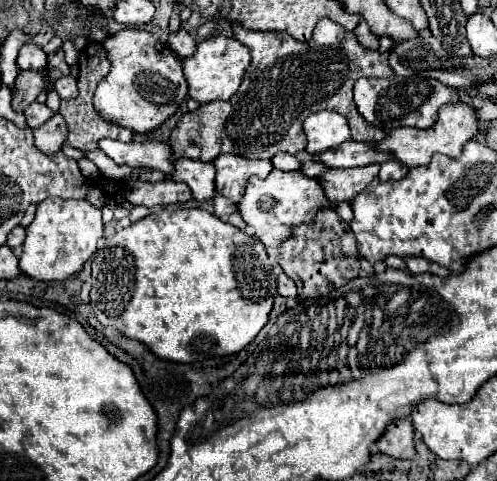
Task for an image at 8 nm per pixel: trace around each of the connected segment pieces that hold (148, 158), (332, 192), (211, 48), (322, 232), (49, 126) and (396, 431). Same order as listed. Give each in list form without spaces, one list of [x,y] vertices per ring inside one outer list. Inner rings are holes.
[[[105,138],[101,140],[101,150],[117,164],[127,164],[133,168],[151,168],[163,172],[165,176],[171,176],[175,170],[171,146],[163,142],[147,140],[141,144],[137,142],[123,144],[119,140]]]
[[[371,164],[365,168],[341,168],[327,170],[319,176],[319,182],[331,204],[353,200],[365,186],[377,176],[379,164]]]
[[[209,36],[197,44],[193,56],[183,58],[183,76],[189,84],[189,96],[199,104],[207,104],[213,100],[227,100],[241,84],[245,70],[251,64],[249,48],[241,42],[227,36]]]
[[[333,208],[319,210],[311,226],[301,224],[293,230],[291,238],[287,238],[279,248],[279,264],[283,272],[295,282],[301,298],[329,294],[331,290],[345,286],[349,280],[361,274],[357,240],[349,224],[343,222]]]
[[[57,112],[53,114],[53,118],[45,124],[41,124],[39,128],[33,130],[35,134],[35,146],[49,154],[49,152],[59,152],[65,144],[67,138],[67,126],[65,126],[65,118]]]
[[[409,420],[393,422],[387,432],[377,440],[377,446],[383,454],[409,460],[415,456],[415,430]]]

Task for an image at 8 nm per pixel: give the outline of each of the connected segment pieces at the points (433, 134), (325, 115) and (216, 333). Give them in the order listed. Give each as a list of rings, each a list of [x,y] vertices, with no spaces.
[[[453,102],[449,106],[441,106],[437,122],[429,130],[417,130],[414,127],[387,129],[386,138],[379,144],[379,150],[393,150],[393,154],[405,164],[405,166],[423,166],[431,160],[433,152],[447,154],[449,158],[459,158],[463,146],[469,140],[473,140],[479,134],[479,120],[477,110],[471,104],[465,102]]]
[[[321,110],[317,114],[311,114],[303,122],[303,130],[307,136],[307,154],[317,156],[325,150],[339,146],[341,142],[349,140],[349,124],[347,120],[333,110]]]
[[[165,208],[161,214],[145,216],[139,222],[133,222],[131,226],[127,226],[123,230],[117,230],[113,236],[101,238],[91,266],[93,266],[91,306],[95,310],[97,320],[103,326],[117,328],[127,338],[139,340],[155,356],[171,360],[171,362],[181,362],[181,364],[205,360],[205,358],[211,358],[211,356],[227,356],[227,354],[235,354],[235,352],[243,350],[259,334],[259,330],[267,324],[267,318],[269,318],[269,312],[273,308],[273,300],[275,300],[275,294],[277,294],[277,278],[271,272],[271,264],[267,260],[265,246],[261,242],[257,242],[255,236],[249,236],[243,230],[219,220],[213,212],[209,212],[205,208],[179,208],[179,210]]]

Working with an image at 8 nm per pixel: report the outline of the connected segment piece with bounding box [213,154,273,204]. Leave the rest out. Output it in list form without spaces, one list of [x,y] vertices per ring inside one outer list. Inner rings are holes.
[[[221,154],[217,160],[213,160],[213,164],[217,168],[215,176],[217,192],[235,204],[241,202],[247,180],[251,176],[267,178],[269,172],[273,170],[271,160],[249,160],[235,154]]]

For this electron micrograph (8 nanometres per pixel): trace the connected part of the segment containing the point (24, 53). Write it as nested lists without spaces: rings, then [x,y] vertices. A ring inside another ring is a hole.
[[[23,44],[19,50],[17,64],[21,70],[45,70],[47,68],[47,54],[39,44]]]

